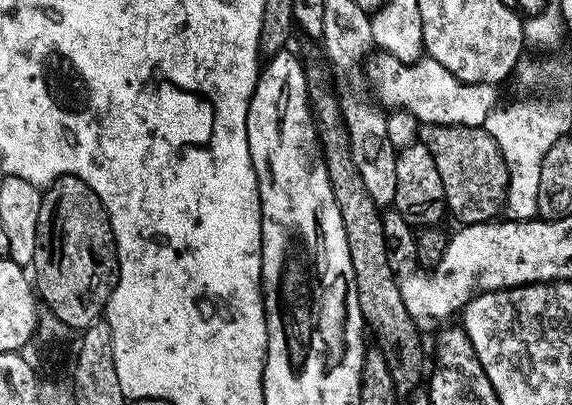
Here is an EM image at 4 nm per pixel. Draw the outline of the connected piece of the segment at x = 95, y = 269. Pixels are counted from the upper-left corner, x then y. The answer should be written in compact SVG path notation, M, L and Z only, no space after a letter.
M61 176L44 189L39 206L37 249L31 268L37 271L35 288L40 299L69 330L84 330L102 319L119 275L117 243L109 211L95 190L78 176Z

